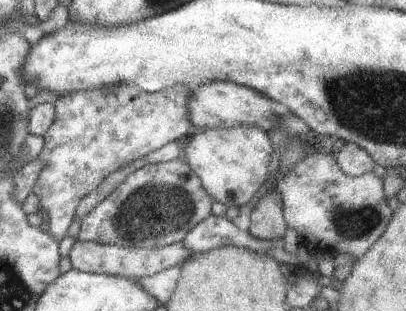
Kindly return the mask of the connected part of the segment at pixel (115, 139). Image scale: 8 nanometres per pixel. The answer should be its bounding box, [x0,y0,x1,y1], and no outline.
[31,83,195,241]

